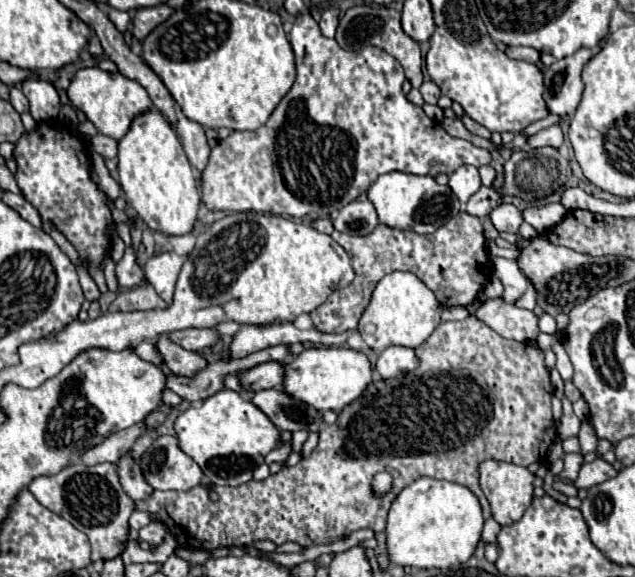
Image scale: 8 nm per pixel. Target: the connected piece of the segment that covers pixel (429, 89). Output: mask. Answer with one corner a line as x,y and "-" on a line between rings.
425,81
423,85
421,85
421,95
423,95
423,99
425,99
425,103
431,103
431,105
435,105
437,103
437,99
439,99
439,95
441,95
441,91
439,91
439,87
433,83
433,81

